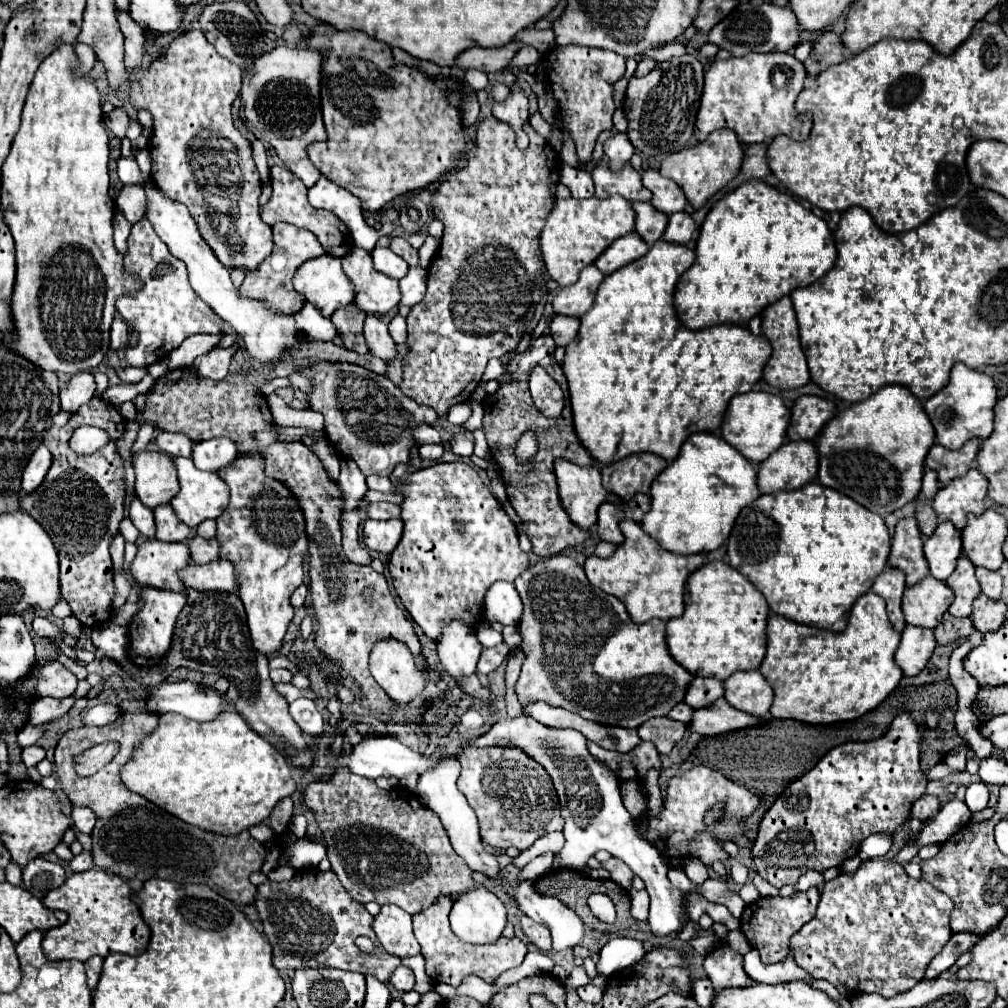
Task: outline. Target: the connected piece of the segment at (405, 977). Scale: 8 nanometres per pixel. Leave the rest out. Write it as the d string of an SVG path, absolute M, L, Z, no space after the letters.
M400 965L400 967L394 971L394 975L392 975L390 983L392 983L398 991L412 991L412 989L414 989L416 979L414 979L412 969L408 969L408 967Z

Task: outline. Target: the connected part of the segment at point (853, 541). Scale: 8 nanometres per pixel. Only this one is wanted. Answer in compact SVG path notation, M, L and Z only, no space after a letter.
M806 483L794 491L778 491L760 495L744 507L728 537L730 565L746 575L750 583L766 597L770 611L786 615L800 625L842 633L848 615L858 597L870 591L874 579L884 571L890 553L890 533L878 513L854 503L850 497L830 491L820 483Z

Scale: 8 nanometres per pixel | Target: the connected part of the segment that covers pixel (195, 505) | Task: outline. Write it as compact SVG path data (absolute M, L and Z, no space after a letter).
M178 457L178 459L174 459L174 463L178 467L180 493L170 501L170 505L174 507L174 511L180 517L180 521L184 521L188 527L196 529L196 525L200 525L206 519L218 519L222 515L222 511L228 507L228 501L230 501L228 485L222 483L218 473L208 473L208 471L196 469L192 459Z

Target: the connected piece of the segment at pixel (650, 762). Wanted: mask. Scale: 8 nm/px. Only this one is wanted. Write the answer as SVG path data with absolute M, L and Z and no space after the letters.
M588 741L588 751L590 755L608 765L614 775L618 777L618 781L638 781L638 783L644 783L646 779L646 771L650 769L656 769L661 773L661 760L658 751L654 751L654 745L652 743L646 743L642 741L634 751L622 755L622 753L614 753L614 751L606 751L602 747L598 747L596 743L590 743Z

